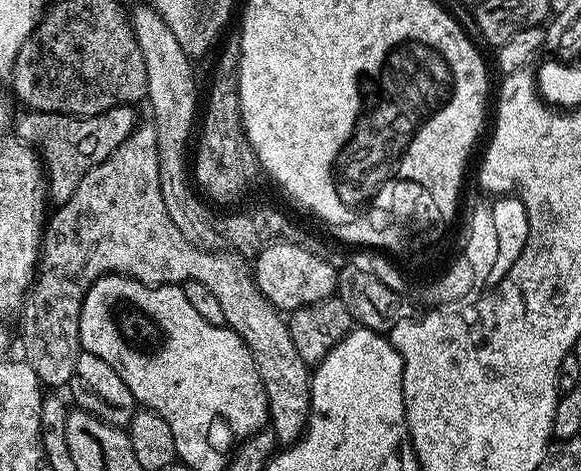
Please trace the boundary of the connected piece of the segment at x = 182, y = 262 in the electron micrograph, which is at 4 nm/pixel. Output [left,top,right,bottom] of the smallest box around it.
[20,122,312,446]

